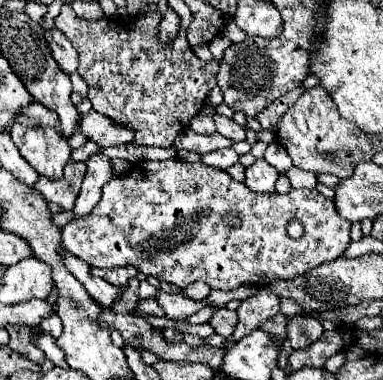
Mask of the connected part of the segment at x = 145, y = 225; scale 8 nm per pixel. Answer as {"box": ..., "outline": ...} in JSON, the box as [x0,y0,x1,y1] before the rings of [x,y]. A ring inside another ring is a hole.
{"box":[61,157,351,291],"outline":[[[177,157],[173,159],[165,159],[165,161],[139,161],[135,163],[129,173],[125,175],[119,175],[119,177],[113,177],[105,187],[103,187],[103,197],[101,201],[95,205],[95,209],[85,215],[85,217],[77,217],[73,221],[69,221],[63,231],[61,231],[61,241],[63,245],[67,247],[69,253],[73,253],[75,257],[79,257],[81,261],[89,263],[91,267],[105,267],[105,269],[111,269],[111,267],[123,267],[123,265],[133,265],[135,269],[139,269],[143,275],[153,275],[157,277],[159,281],[167,281],[167,283],[173,283],[177,287],[187,287],[195,281],[205,281],[211,289],[223,289],[223,291],[229,291],[229,289],[237,289],[241,285],[257,285],[257,287],[265,287],[273,281],[279,281],[279,279],[293,279],[297,275],[303,275],[305,271],[309,269],[315,269],[319,267],[321,263],[327,263],[327,261],[333,261],[337,257],[343,255],[343,251],[347,249],[347,245],[351,243],[349,239],[349,227],[351,223],[349,221],[343,221],[343,217],[339,217],[335,213],[335,207],[333,207],[333,201],[323,197],[319,191],[311,191],[311,189],[291,189],[289,193],[285,195],[277,195],[277,193],[265,193],[265,195],[259,195],[259,193],[251,193],[245,189],[243,183],[237,183],[235,179],[231,179],[227,175],[227,171],[219,171],[219,169],[207,169],[205,165],[199,165],[199,163],[187,163],[187,161],[181,161]],[[289,219],[299,219],[303,225],[305,225],[305,237],[303,239],[291,239],[287,235],[287,223]]]}

